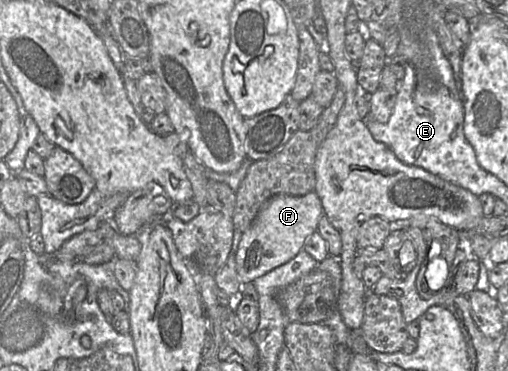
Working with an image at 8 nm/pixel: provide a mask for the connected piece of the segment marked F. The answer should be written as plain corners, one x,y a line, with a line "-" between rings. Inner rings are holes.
314,191
303,196
277,194
266,200
243,232
235,254
240,286
293,259
304,248
306,240
318,231
323,214
321,201

